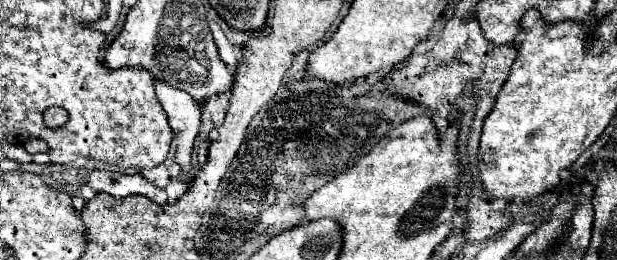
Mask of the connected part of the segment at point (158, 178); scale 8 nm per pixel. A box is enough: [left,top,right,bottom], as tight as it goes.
[142,164,170,188]

